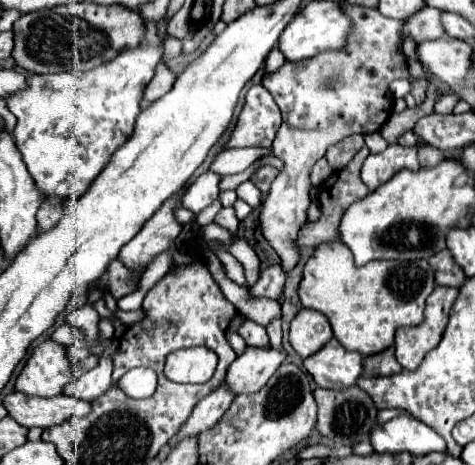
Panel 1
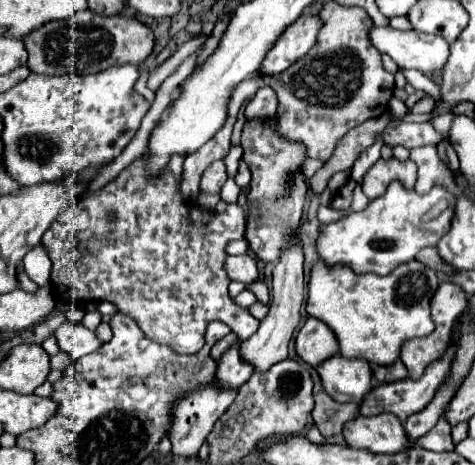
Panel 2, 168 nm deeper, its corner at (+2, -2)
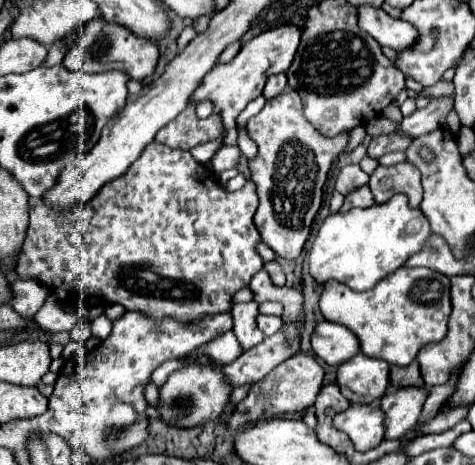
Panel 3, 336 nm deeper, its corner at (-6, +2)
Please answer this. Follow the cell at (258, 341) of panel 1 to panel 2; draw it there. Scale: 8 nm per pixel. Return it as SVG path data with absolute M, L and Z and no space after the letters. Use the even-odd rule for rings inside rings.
M172 159L172 171L164 175L164 179L144 179L144 171L132 163L126 167L112 183L102 187L98 193L84 197L78 205L64 211L56 223L44 233L42 243L48 247L48 255L52 259L52 289L56 299L64 301L64 289L68 291L68 299L72 301L112 301L122 313L132 315L140 329L156 343L172 347L176 353L194 353L204 345L204 329L208 321L222 321L240 339L248 339L256 333L260 321L254 319L248 309L238 307L228 293L230 279L224 275L224 255L226 243L232 239L242 239L246 229L246 215L240 205L228 205L224 213L210 213L192 203L192 207L184 207L184 203L176 203L176 179L180 179L184 159ZM108 207L116 207L116 215L120 215L120 223L116 227L104 227L104 215L108 215ZM80 239L92 239L92 259L80 259L76 255L76 243Z

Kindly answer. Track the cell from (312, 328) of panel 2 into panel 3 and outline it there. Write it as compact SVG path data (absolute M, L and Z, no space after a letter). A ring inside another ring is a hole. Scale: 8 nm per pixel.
M322 321L314 329L312 349L328 365L340 365L360 353L360 341L348 327Z

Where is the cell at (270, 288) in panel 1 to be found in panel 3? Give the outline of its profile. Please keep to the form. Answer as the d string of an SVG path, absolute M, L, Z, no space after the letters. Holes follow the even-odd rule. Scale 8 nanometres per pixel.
M294 89L266 101L264 109L246 125L250 137L258 145L258 153L248 161L252 181L256 185L258 209L254 225L262 241L276 251L278 257L296 259L310 235L310 225L322 205L322 187L334 159L348 147L350 133L324 137L304 117L304 103Z

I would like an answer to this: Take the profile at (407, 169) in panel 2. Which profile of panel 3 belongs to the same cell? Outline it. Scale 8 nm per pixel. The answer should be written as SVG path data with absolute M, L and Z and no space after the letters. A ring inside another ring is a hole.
M404 161L392 167L378 165L376 171L370 175L370 189L376 203L386 203L392 195L404 193L408 195L408 205L414 209L422 201L422 183L420 183L420 171Z

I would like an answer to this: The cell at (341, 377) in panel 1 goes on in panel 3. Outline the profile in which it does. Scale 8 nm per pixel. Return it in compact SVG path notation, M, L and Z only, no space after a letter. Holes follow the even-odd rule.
M358 353L338 367L336 383L350 403L374 403L384 397L390 385L390 365Z

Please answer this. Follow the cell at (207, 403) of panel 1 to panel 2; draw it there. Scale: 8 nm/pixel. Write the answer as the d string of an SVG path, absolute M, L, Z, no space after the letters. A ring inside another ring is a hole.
M234 345L218 361L216 387L220 391L238 391L248 381L250 375L252 375L252 367L248 367L246 363L240 363L238 345Z

